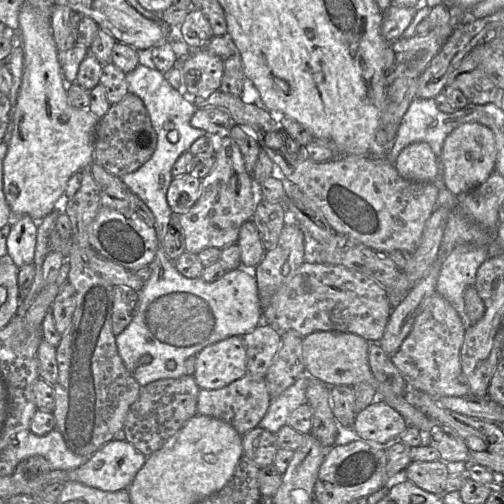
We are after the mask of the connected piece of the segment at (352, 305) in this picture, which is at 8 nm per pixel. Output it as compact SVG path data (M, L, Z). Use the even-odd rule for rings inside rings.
M305 261L287 277L269 305L263 309L262 322L280 333L293 330L304 337L316 331L338 331L353 333L368 342L378 343L384 334L392 309L393 304L388 292L374 279L344 266Z

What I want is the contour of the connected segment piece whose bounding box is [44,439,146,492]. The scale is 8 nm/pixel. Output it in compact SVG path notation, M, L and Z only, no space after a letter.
M110 440L93 453L80 467L72 470L51 470L44 476L44 487L48 484L79 482L103 491L118 491L128 488L134 475L142 466L145 455L123 440Z

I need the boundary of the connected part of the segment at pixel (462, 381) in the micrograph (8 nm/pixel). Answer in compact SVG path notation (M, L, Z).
M435 292L421 305L410 333L391 356L391 361L411 389L430 396L467 395L469 386L460 364L464 331L462 320L454 307Z

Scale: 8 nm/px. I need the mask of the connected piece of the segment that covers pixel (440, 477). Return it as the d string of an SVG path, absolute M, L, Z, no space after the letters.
M438 460L432 462L413 461L402 473L417 487L436 495L445 493L445 486L449 477L447 463Z

